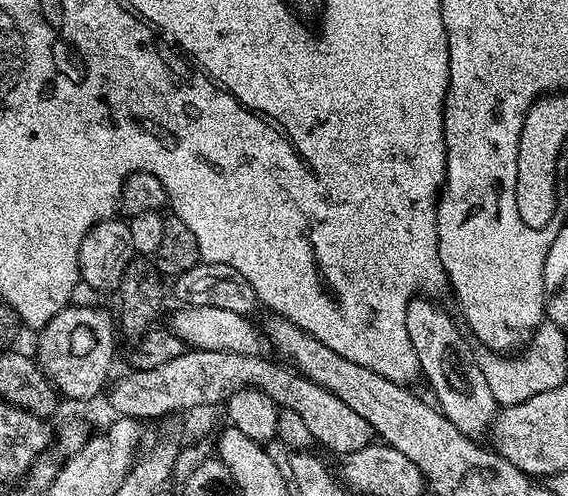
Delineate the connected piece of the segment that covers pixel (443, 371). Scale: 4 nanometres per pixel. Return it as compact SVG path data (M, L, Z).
M416 297L409 301L405 309L405 329L409 333L413 353L417 353L422 378L427 378L435 394L434 402L441 408L443 416L453 421L463 435L479 437L486 427L488 430L494 424L497 404L493 392L489 390L489 381L485 381L485 373L481 373L479 368L480 360L477 355L475 359L470 345L463 340L458 325L435 301Z

